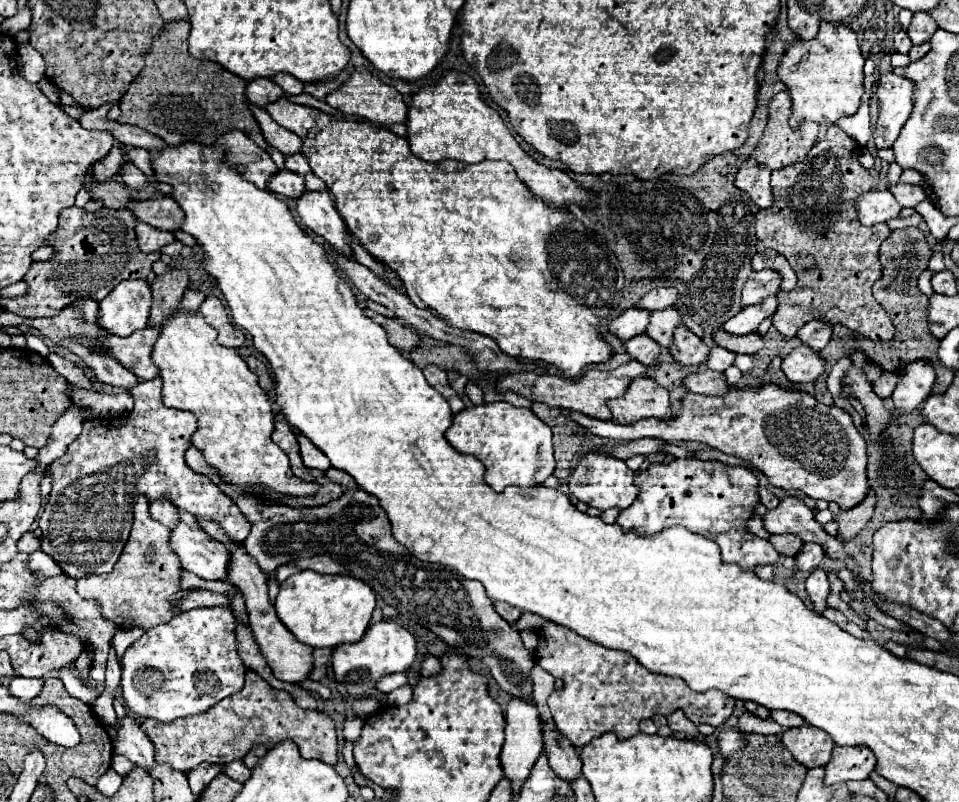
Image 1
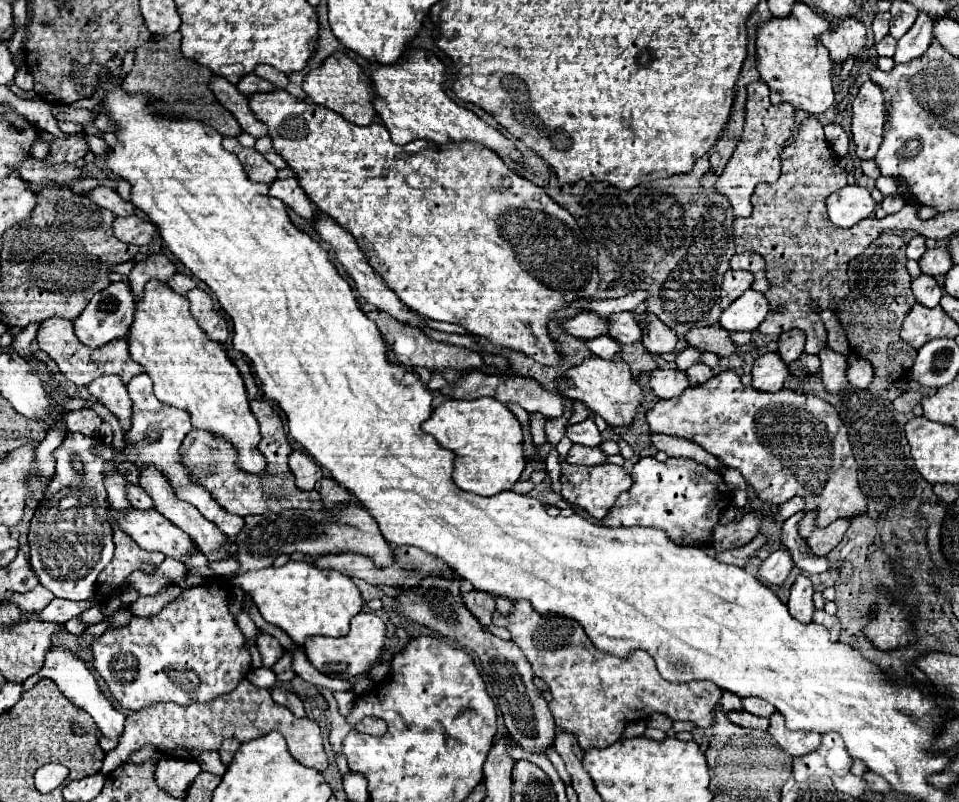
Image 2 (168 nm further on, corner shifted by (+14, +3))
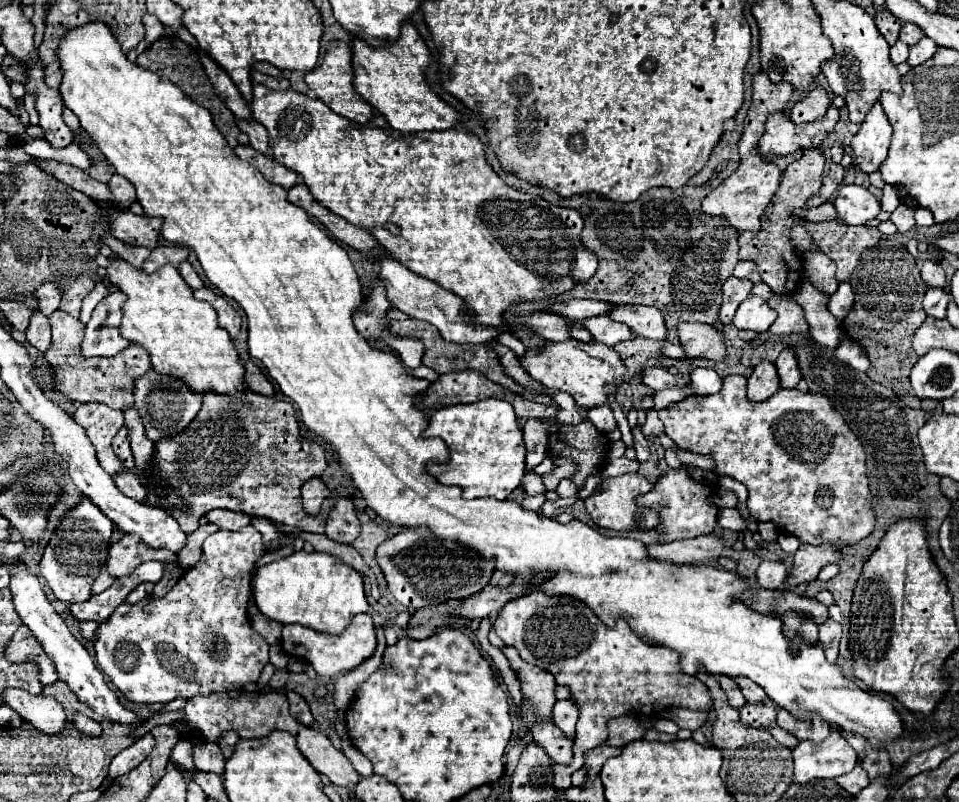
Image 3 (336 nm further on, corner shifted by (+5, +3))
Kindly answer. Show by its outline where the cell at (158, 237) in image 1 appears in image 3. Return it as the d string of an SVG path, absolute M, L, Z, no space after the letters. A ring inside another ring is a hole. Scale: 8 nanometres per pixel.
M121 211L119 217L115 217L111 223L111 231L117 239L121 239L129 245L155 249L159 243L161 223L163 223L163 219L153 219L147 215L139 217L131 211Z

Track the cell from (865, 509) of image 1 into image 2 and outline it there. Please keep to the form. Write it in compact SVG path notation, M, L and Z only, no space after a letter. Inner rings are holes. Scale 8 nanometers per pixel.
M806 513L802 517L802 539L808 545L808 551L818 555L818 557L826 557L844 537L846 529L848 529L846 519L838 519L832 525L828 525L826 529L818 529L814 525L814 513Z

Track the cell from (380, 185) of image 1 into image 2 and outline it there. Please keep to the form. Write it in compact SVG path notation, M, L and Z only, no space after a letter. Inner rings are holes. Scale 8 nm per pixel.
M270 91L270 93L254 93L248 97L250 111L258 121L262 121L268 127L268 135L272 139L274 151L288 163L288 167L296 173L296 179L300 181L302 191L308 195L308 199L328 217L332 217L338 225L342 225L348 233L352 233L358 241L358 245L364 249L370 265L374 271L398 293L398 297L416 313L422 317L434 319L434 321L448 321L462 325L474 335L486 337L490 343L498 347L508 347L514 351L522 351L524 355L536 359L542 365L558 365L562 361L556 343L548 337L548 317L562 309L564 305L570 305L572 301L580 297L592 297L600 285L600 275L596 271L596 249L592 243L588 243L578 229L576 219L558 203L554 203L542 187L536 183L516 175L498 155L494 155L488 147L474 145L474 143L450 143L450 145L432 145L424 139L412 141L408 145L394 145L390 141L390 133L380 123L370 123L366 127L358 127L354 123L348 123L342 115L316 105L308 101L300 101L292 97L286 91Z

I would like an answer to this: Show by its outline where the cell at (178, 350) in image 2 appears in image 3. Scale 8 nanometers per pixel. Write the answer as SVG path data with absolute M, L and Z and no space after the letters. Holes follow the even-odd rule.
M111 255L107 275L113 285L127 293L123 321L119 327L121 335L149 353L157 373L179 377L179 381L183 381L193 393L199 393L199 397L213 391L247 405L245 367L239 363L239 355L229 333L217 325L215 309L193 297L193 289L183 281L175 267L163 265L157 273L147 275L141 269L131 267L127 261Z

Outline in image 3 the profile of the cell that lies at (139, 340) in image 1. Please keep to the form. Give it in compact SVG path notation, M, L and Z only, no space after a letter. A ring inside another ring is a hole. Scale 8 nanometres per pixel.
M55 311L51 315L51 347L45 351L45 359L55 367L57 389L63 391L73 401L101 401L113 409L125 409L133 405L133 385L143 373L151 369L151 361L139 345L129 345L121 353L113 357L83 357L81 341L83 341L83 323L69 313Z

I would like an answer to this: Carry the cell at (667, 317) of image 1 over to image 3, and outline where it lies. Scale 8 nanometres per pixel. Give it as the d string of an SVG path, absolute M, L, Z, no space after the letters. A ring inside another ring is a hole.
M599 315L599 317L589 317L583 321L583 327L595 337L595 341L605 343L609 347L621 343L621 341L629 341L633 339L631 329L627 329L627 325L613 321L607 315Z

